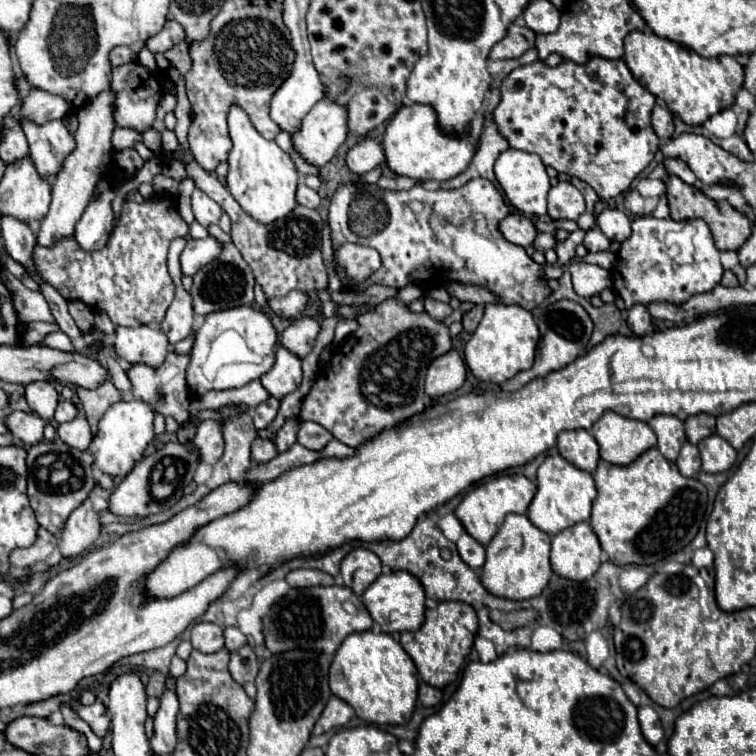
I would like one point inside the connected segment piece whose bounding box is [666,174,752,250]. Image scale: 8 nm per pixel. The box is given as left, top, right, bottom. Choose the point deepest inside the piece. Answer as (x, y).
(730, 227)

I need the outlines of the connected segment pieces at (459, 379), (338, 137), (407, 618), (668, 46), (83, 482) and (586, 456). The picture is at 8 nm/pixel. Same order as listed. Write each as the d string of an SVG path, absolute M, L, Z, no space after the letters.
M450 350L438 356L428 366L426 394L430 398L440 398L444 394L458 390L464 384L464 380L466 380L466 364L456 350Z
M322 98L292 134L292 146L308 164L322 168L332 160L346 136L346 108Z
M394 570L390 574L378 576L362 594L362 602L366 604L372 620L378 622L382 632L388 634L406 632L406 630L414 632L424 622L424 612L426 612L424 590L422 586L418 586L418 578L414 578L414 574L406 574L406 570Z
M636 30L624 38L624 62L642 86L646 86L656 98L662 98L668 108L690 126L700 126L712 114L730 108L744 82L744 68L734 56L704 58L650 30Z
M42 440L28 448L28 498L30 506L36 512L36 520L50 534L58 534L64 530L66 518L74 508L78 508L84 498L94 488L92 466L84 458L84 452L66 446L62 440Z
M564 430L558 434L558 452L580 470L594 472L598 466L598 444L588 430Z

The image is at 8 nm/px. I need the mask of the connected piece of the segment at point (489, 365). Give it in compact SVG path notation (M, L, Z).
M486 304L482 320L464 348L464 358L468 368L478 380L500 384L512 378L514 374L528 370L534 364L538 340L540 340L540 332L534 322L534 316L528 310L516 304L514 306Z

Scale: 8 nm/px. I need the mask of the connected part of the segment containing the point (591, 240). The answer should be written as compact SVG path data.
M592 228L592 230L586 232L584 246L588 248L588 252L602 252L602 250L608 250L610 248L610 240L602 234L602 230Z

